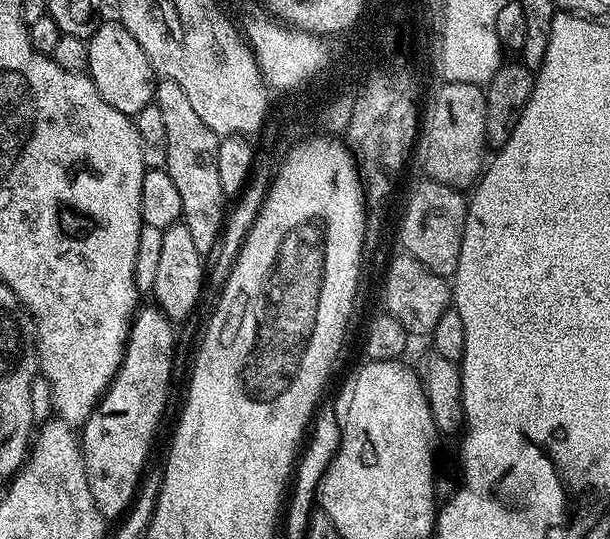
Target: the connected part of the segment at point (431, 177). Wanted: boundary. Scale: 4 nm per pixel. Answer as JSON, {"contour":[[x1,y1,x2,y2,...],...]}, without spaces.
{"contour":[[442,81,440,85,429,107,424,107,415,145,415,158,421,161,425,169,424,177,428,181,464,191,478,181,486,161,485,91,475,83]]}

